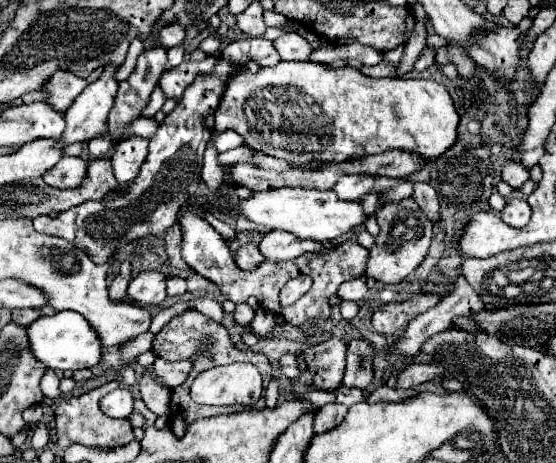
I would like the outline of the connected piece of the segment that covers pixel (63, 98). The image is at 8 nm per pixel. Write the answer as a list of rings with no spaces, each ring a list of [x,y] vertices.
[[[59,70],[51,76],[51,80],[47,80],[43,92],[47,92],[47,102],[51,104],[51,108],[65,112],[87,84],[89,82],[85,78],[79,78],[67,70]]]

